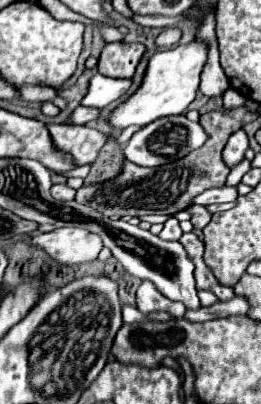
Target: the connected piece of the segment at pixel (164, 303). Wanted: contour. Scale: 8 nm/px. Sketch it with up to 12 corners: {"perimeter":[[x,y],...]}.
{"perimeter":[[150,281],[138,287],[142,313],[168,311],[182,318],[186,307],[158,293]]}

